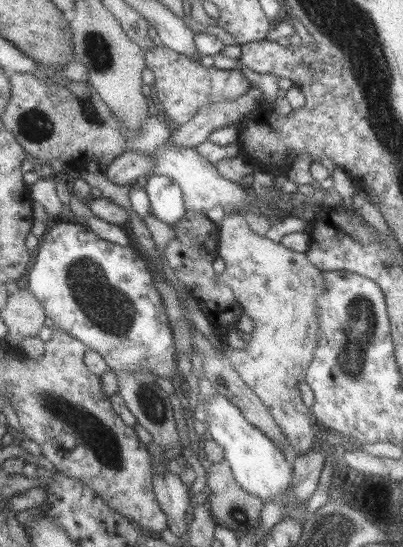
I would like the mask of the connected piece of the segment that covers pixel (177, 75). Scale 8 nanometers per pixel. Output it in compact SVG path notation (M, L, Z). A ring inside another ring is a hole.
M155 43L144 51L147 67L155 74L154 86L161 102L160 113L162 116L169 116L169 120L176 124L181 125L192 120L205 106L225 100L228 102L236 100L251 89L252 83L238 68L206 67L160 43Z

